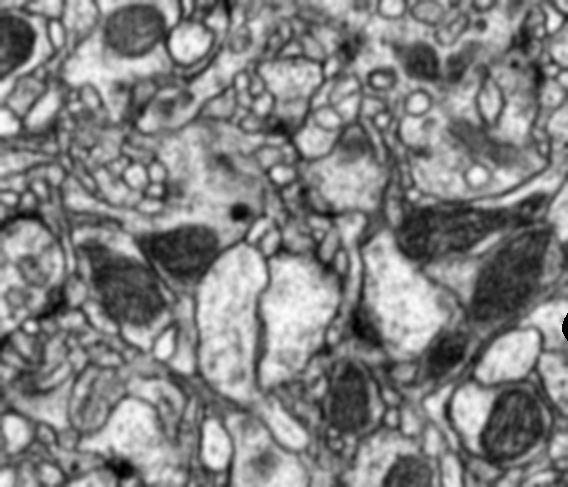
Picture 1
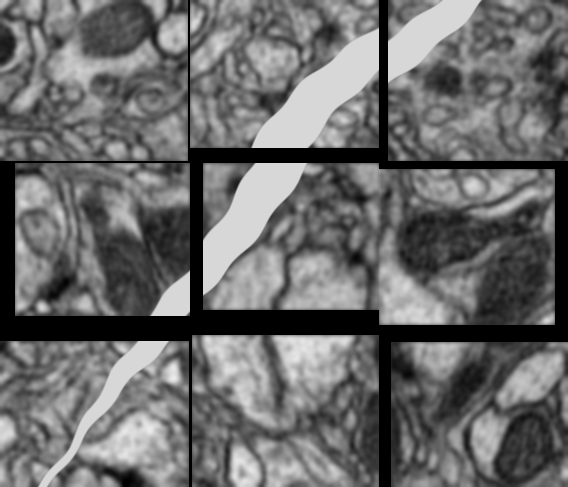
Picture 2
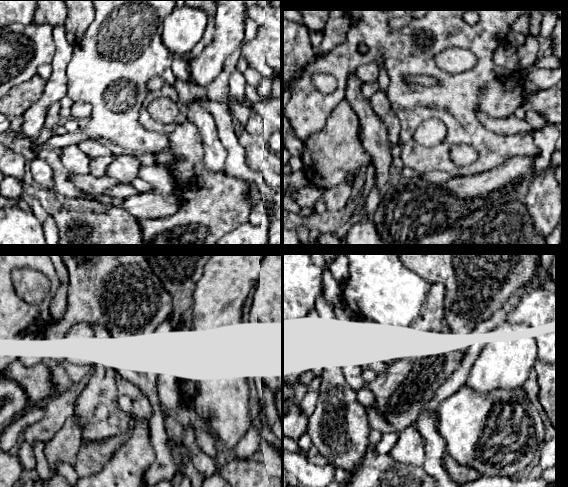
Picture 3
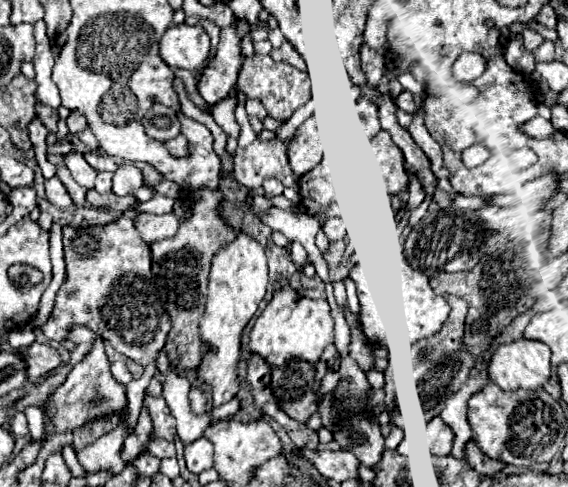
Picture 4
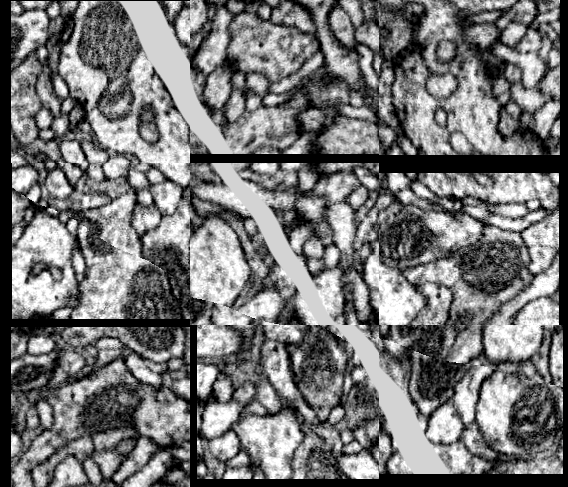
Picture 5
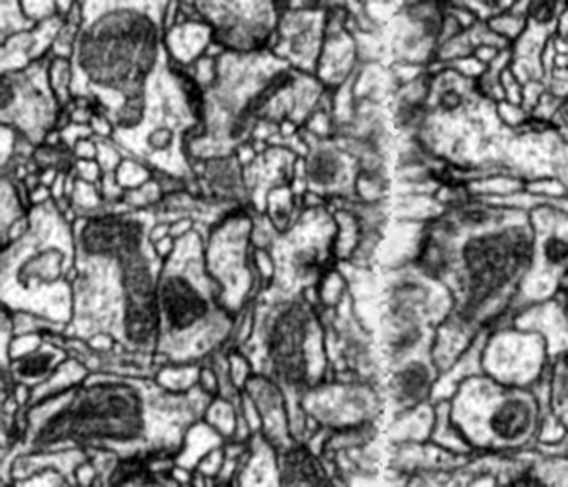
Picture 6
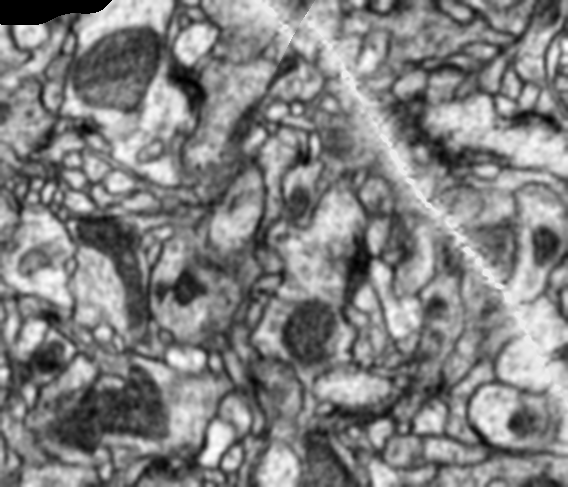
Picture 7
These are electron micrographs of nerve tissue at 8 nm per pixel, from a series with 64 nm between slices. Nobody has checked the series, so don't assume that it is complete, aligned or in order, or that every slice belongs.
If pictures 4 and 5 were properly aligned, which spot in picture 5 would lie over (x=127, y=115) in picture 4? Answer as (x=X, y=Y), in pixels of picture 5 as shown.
(x=120, y=106)

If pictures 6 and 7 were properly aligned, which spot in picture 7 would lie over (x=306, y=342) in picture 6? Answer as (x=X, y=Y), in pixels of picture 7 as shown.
(x=330, y=341)

